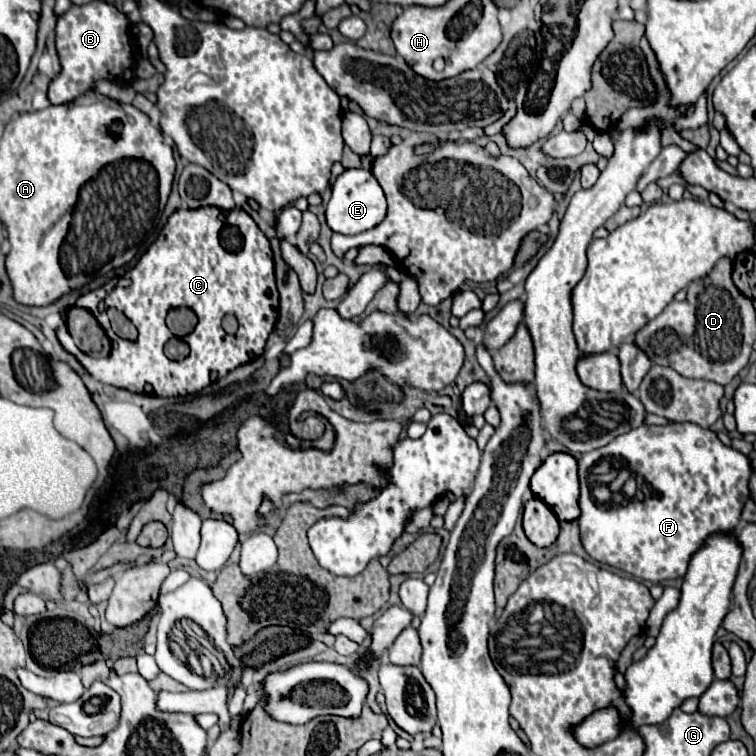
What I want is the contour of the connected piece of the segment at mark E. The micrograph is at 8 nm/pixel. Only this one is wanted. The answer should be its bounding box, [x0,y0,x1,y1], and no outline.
[327,169,385,235]

